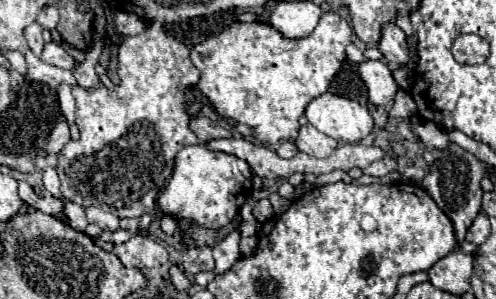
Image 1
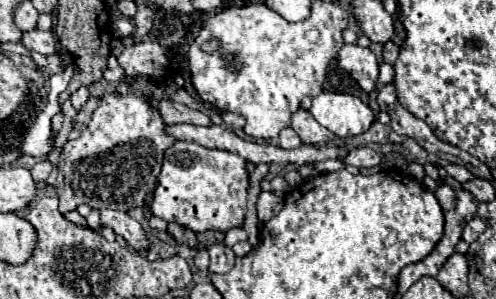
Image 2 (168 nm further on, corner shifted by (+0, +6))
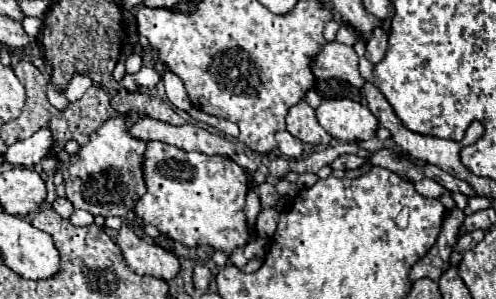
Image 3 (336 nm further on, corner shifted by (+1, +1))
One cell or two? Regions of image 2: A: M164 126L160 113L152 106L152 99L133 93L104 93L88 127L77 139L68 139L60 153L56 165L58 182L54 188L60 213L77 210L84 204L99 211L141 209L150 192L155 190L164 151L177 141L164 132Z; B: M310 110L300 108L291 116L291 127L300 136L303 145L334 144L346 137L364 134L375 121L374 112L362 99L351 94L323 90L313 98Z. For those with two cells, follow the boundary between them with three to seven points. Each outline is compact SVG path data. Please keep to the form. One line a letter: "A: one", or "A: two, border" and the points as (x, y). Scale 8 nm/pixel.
A: one
B: two, border (309, 110), (309, 113), (338, 139)

